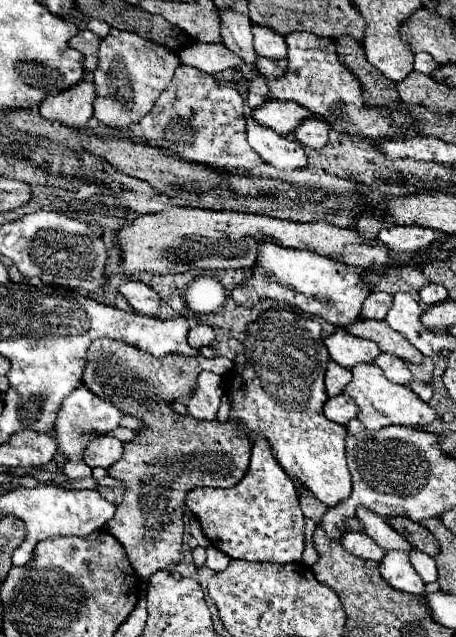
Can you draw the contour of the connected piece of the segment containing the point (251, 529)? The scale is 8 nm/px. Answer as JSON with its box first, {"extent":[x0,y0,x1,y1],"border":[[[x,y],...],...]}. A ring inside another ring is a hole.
{"extent":[185,441,305,563],"border":[[[253,441],[253,459],[247,475],[229,489],[195,487],[187,493],[185,505],[201,523],[205,537],[213,547],[243,561],[293,563],[305,549],[305,521],[293,481],[275,465],[267,441]]]}

